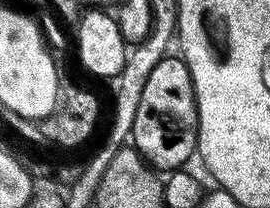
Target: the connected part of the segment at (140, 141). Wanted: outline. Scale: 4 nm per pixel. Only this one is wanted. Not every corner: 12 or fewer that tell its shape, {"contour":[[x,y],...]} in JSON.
{"contour":[[182,57],[149,72],[131,138],[159,172],[199,144],[195,84]]}

